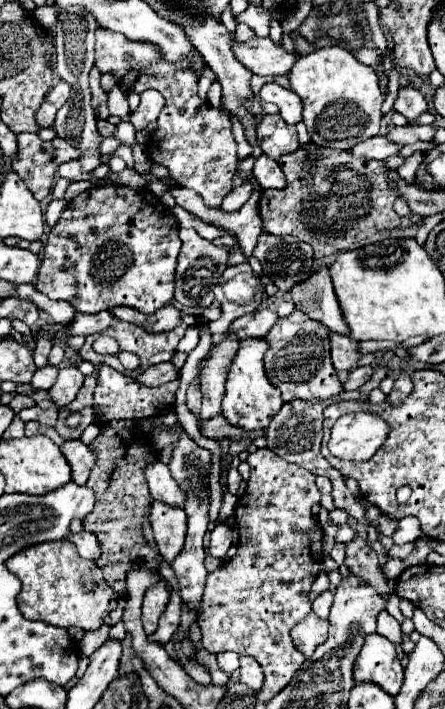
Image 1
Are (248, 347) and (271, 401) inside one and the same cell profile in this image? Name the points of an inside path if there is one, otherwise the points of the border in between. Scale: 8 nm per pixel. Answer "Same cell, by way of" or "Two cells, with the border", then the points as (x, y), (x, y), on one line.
Same cell, by way of (255, 378)

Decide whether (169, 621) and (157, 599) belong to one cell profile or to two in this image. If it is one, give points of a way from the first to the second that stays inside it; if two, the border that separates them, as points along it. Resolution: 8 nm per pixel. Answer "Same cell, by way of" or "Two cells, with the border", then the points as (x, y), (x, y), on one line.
Two cells, with the border (149, 637), (157, 630), (160, 617), (169, 603), (170, 594), (168, 586)

